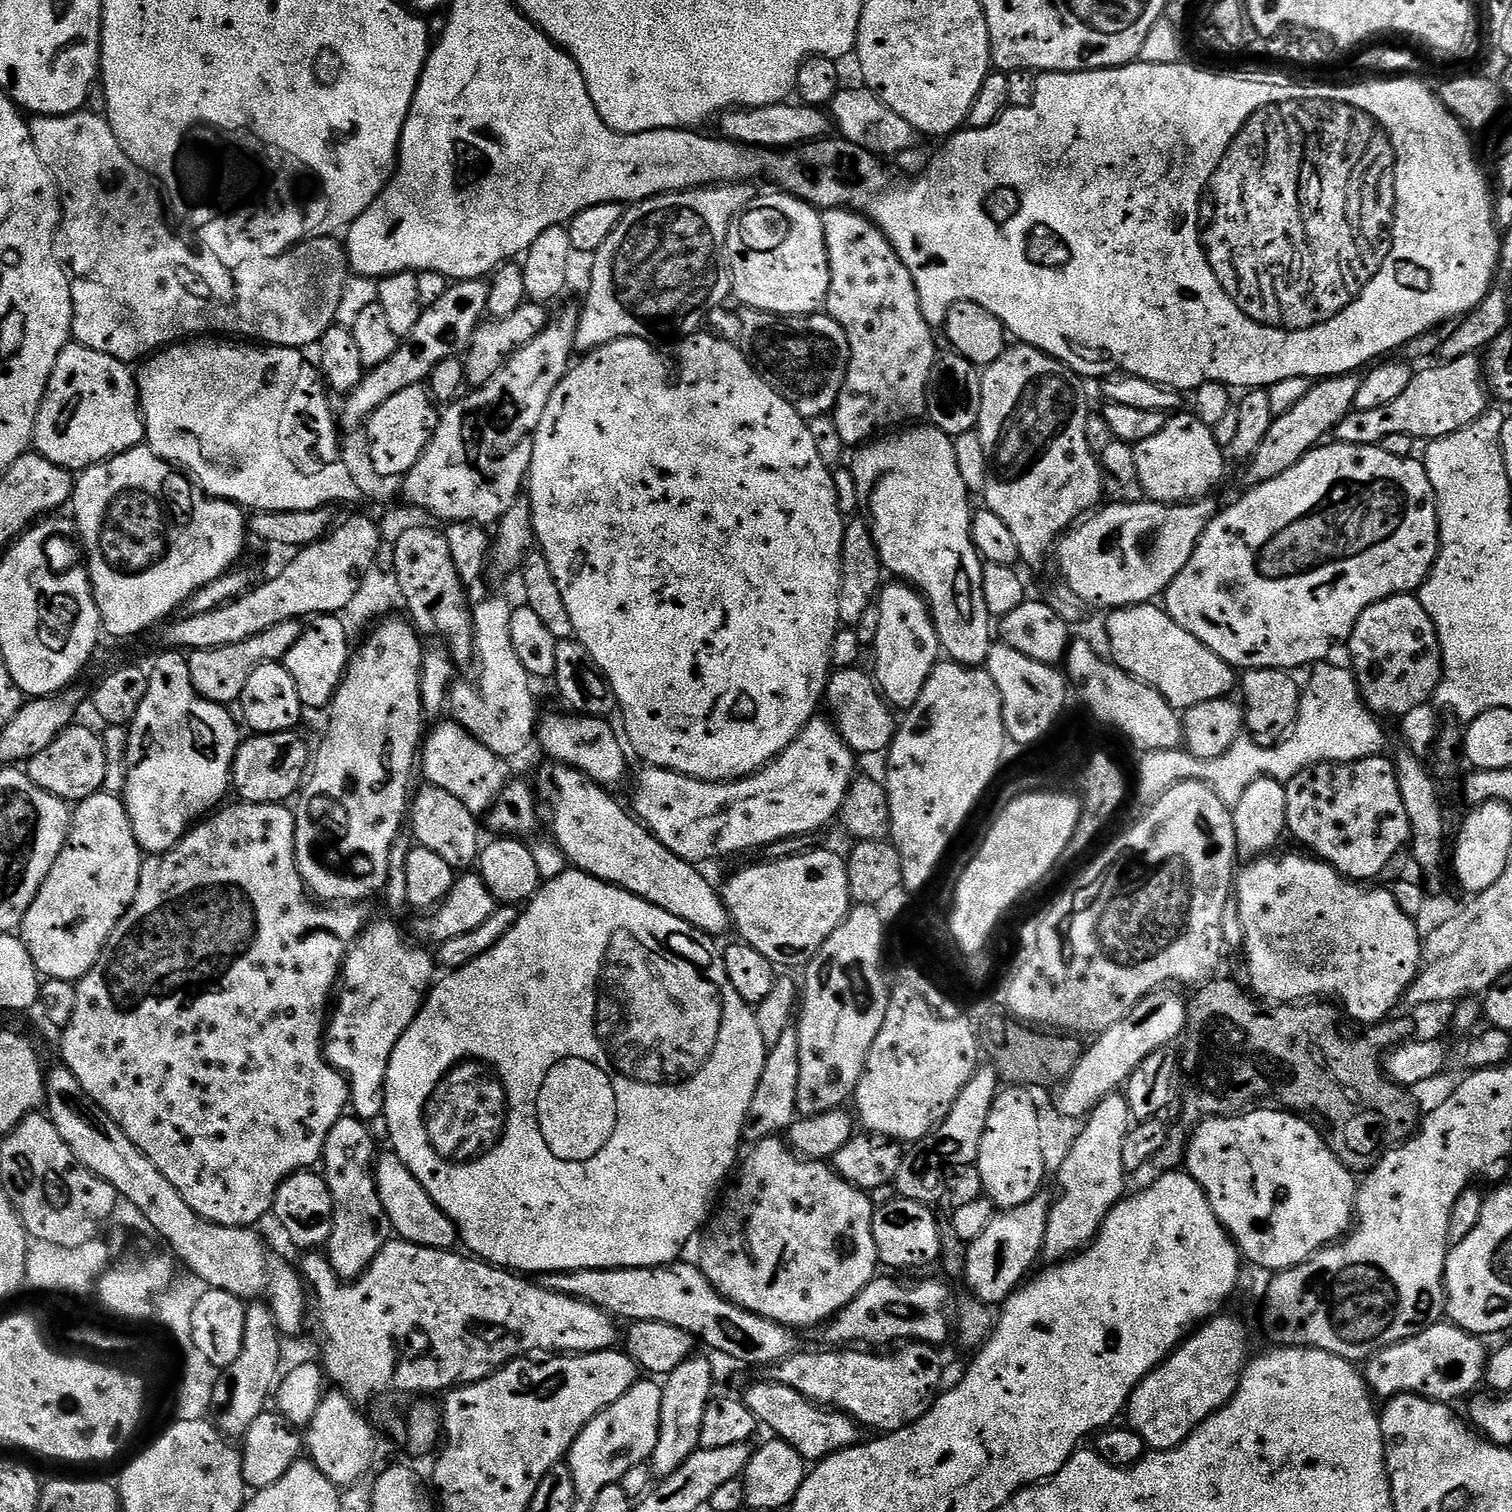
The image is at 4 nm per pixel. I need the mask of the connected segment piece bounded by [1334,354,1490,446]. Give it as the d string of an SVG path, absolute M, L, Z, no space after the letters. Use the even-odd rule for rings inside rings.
M1479 355L1463 356L1457 360L1445 360L1437 363L1437 368L1424 368L1415 373L1410 382L1410 386L1406 386L1406 391L1398 397L1394 398L1394 402L1386 402L1386 406L1378 406L1378 410L1353 410L1346 414L1346 418L1342 418L1342 422L1338 422L1338 426L1334 429L1334 436L1339 443L1353 444L1354 446L1370 446L1371 444L1383 445L1386 438L1390 438L1390 434L1406 434L1411 436L1413 441L1427 442L1430 440L1441 440L1443 436L1454 434L1458 430L1462 430L1466 426L1470 426L1470 422L1474 422L1489 407L1489 393L1486 391L1484 383L1484 370L1482 360Z

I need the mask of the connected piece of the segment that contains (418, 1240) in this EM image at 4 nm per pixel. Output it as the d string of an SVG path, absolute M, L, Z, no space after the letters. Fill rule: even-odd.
M385 1150L379 1153L374 1164L377 1192L381 1196L382 1206L389 1216L391 1231L408 1244L417 1244L423 1248L443 1248L452 1250L457 1247L458 1237L454 1222L436 1204L430 1194L426 1194L424 1184L406 1170L406 1162L398 1158L395 1152Z

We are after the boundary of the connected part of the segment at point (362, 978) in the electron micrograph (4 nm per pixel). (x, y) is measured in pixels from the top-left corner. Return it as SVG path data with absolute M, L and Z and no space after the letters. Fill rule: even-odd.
M375 920L365 924L359 938L348 947L344 967L340 969L338 995L326 1021L323 1038L324 1056L348 1081L351 1111L364 1122L379 1121L383 1117L386 1070L390 1066L394 1046L398 1046L402 1034L419 1014L438 972L433 953L431 956L426 949L419 948L424 947L419 943L411 944L394 921Z

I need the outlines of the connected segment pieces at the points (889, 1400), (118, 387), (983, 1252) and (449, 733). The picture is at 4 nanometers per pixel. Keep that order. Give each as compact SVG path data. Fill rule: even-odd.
M908 1342L895 1350L828 1351L832 1352L793 1352L775 1365L775 1383L798 1390L814 1404L845 1412L857 1425L877 1428L880 1434L915 1424L928 1413L941 1391L944 1368L936 1353L939 1351L931 1344Z
M70 342L58 354L36 415L32 443L39 455L69 470L100 464L145 443L136 378L125 361Z
M1041 1194L1017 1208L997 1211L990 1226L986 1226L986 1230L982 1230L982 1234L978 1234L978 1238L967 1245L962 1260L962 1276L968 1279L972 1287L971 1295L981 1304L1003 1305L1025 1283L1026 1277L1033 1271L1031 1268L1035 1266L1036 1259L1041 1259L1050 1207L1049 1197L1046 1196Z
M452 718L441 719L427 733L420 751L420 770L429 783L449 790L472 814L485 815L495 803L498 793L510 782L511 764L473 737Z

